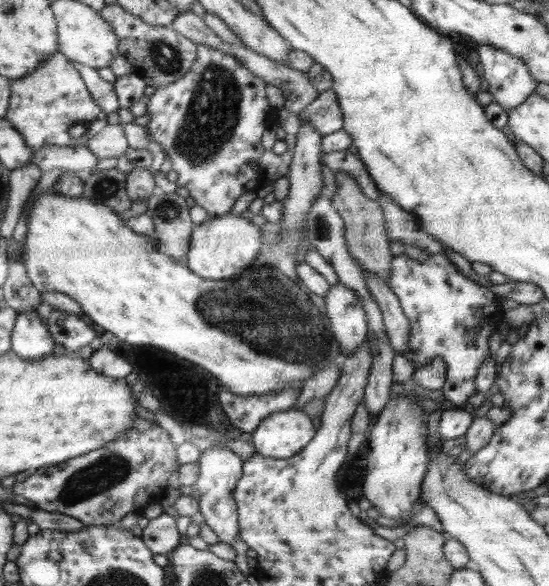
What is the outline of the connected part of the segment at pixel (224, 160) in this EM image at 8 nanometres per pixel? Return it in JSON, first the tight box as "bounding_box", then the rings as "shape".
{"bounding_box":[138,44,280,217],"shape":[[[197,44],[197,58],[195,58],[195,62],[189,68],[189,72],[185,72],[181,80],[174,81],[164,88],[156,88],[155,93],[145,98],[138,110],[151,117],[151,121],[145,126],[146,130],[150,132],[153,139],[165,150],[165,155],[171,158],[171,162],[173,162],[172,176],[176,180],[177,186],[188,189],[191,195],[190,203],[196,204],[198,207],[203,207],[209,217],[222,217],[223,215],[231,214],[232,208],[241,194],[247,191],[255,191],[264,184],[263,175],[259,174],[257,168],[257,161],[265,151],[263,145],[261,145],[263,133],[267,129],[275,130],[276,127],[280,126],[277,119],[279,117],[279,114],[277,114],[278,109],[271,106],[267,99],[266,84],[264,79],[250,72],[231,52],[225,52],[225,50],[219,50],[219,48],[211,48],[207,44]]]}

